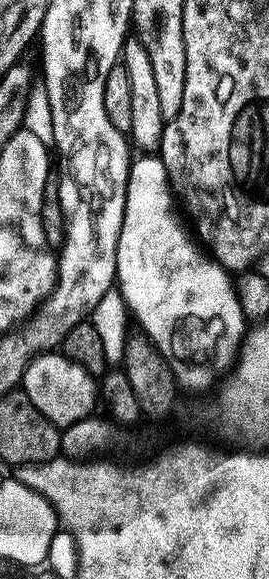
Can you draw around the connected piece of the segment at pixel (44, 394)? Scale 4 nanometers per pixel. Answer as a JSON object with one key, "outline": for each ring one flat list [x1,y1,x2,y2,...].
{"outline":[[46,351,33,358,21,376,23,391,47,415,52,425,66,427,88,418,92,409,99,405,99,385,94,374,89,373,79,363,67,359,60,351]]}

